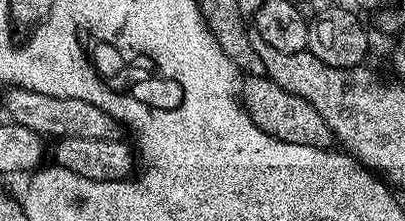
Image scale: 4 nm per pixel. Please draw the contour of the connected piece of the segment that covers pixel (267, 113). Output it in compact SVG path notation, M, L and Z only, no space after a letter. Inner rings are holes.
M246 77L241 87L241 101L251 120L255 120L255 124L263 128L263 132L287 144L303 144L320 150L328 150L334 145L335 139L327 120L323 120L323 116L315 112L313 105L303 100L303 96L287 92L287 88L279 88L279 84L275 84L269 78Z

